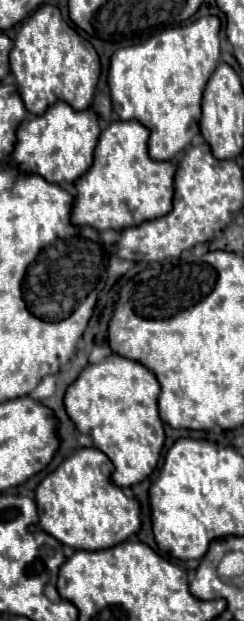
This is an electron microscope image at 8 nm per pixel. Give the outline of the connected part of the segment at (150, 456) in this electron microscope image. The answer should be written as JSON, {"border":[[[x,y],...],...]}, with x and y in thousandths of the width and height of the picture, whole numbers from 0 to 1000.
{"border":[[[451,572],[418,585],[344,591],[320,610],[270,626],[262,655],[279,671],[320,697],[369,700],[385,720],[459,742],[459,778],[484,784],[590,775],[648,746],[672,717],[672,684],[639,652],[648,636],[656,620],[639,607],[590,588],[492,572]]]}

